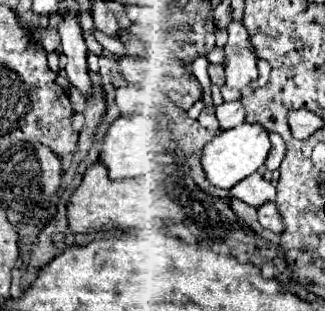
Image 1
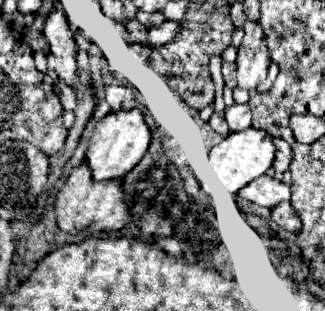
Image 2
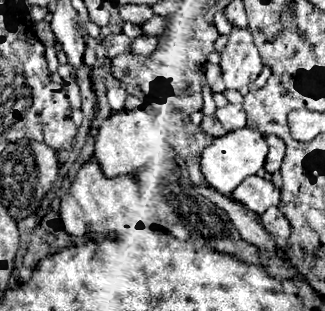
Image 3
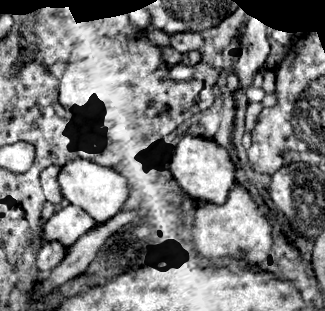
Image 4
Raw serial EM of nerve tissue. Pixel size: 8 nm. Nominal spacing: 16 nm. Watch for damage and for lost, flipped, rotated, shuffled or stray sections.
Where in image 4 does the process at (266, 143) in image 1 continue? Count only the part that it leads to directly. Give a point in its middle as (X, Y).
(100, 192)

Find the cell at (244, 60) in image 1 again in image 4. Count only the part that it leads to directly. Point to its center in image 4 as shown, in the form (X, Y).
(82, 89)

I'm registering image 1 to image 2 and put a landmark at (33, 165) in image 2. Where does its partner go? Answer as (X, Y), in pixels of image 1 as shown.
(45, 165)

